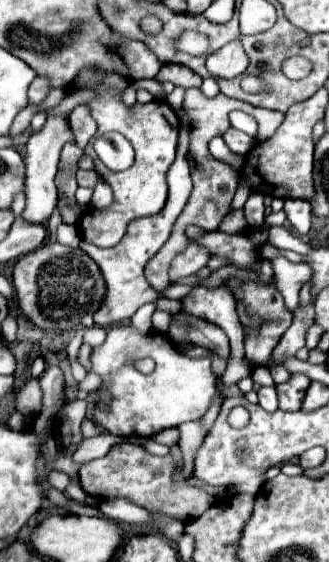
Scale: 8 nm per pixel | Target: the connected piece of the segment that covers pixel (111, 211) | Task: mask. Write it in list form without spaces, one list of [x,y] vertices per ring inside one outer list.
[[[97,91],[97,97],[89,101],[93,119],[97,121],[99,129],[95,139],[105,131],[121,133],[135,149],[135,163],[121,173],[109,173],[107,167],[99,167],[97,173],[107,179],[113,189],[113,203],[105,209],[91,209],[79,219],[81,237],[97,247],[113,247],[117,239],[123,239],[127,223],[157,213],[165,207],[167,201],[167,181],[165,173],[175,159],[177,135],[179,135],[179,119],[165,101],[155,99],[151,103],[135,103],[135,107],[125,107],[121,101],[121,93],[117,91]]]

